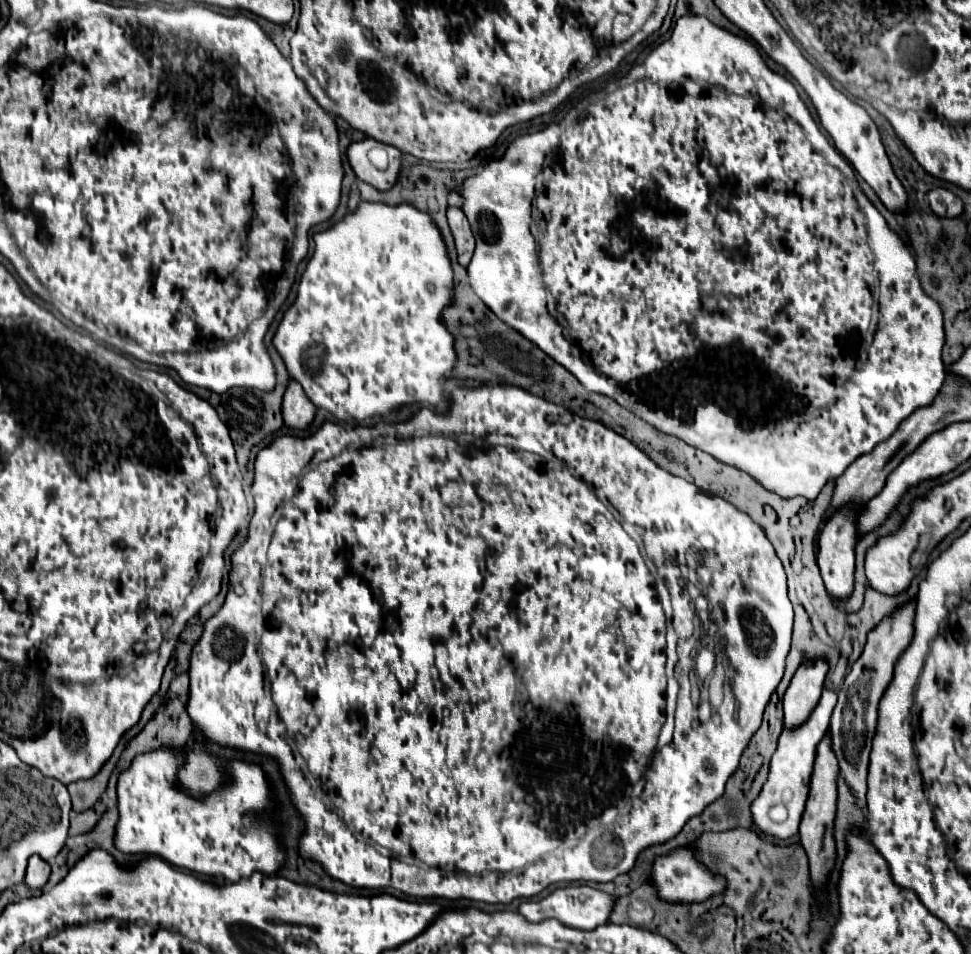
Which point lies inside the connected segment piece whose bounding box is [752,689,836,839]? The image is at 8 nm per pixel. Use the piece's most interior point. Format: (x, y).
(791, 767)

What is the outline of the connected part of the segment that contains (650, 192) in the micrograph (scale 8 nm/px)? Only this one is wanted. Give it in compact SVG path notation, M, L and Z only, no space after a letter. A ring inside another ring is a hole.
M684 15L676 21L672 37L658 45L644 63L634 66L627 74L626 81L628 83L620 81L596 95L590 95L588 99L582 99L560 123L550 125L550 131L558 131L558 141L540 141L538 133L519 136L510 143L502 157L490 159L482 165L480 173L462 183L462 195L466 199L462 211L466 213L476 237L476 251L468 265L470 285L504 323L520 331L554 361L564 365L588 391L612 397L658 431L676 435L716 459L746 471L766 489L784 499L798 495L816 499L828 479L840 477L856 457L870 453L876 443L888 439L896 431L898 423L916 409L916 405L928 405L928 401L938 393L946 371L940 357L944 345L940 305L922 291L916 277L914 257L908 253L906 243L886 225L880 211L862 193L852 165L820 133L796 87L788 79L770 71L752 43L716 27L706 17ZM686 81L694 81L692 89L686 87ZM536 175L538 195L534 195ZM530 215L536 229L534 237L530 235ZM534 241L538 243L542 267L536 257ZM876 281L878 325L872 343L868 343L866 357L862 359L866 343L860 335L870 325L870 289L876 287ZM546 289L550 289L556 303L558 319L554 319L547 309ZM714 289L718 293L712 297Z

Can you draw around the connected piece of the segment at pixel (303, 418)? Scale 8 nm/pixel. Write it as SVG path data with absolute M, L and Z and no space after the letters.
M290 381L284 401L282 401L282 419L284 425L290 425L294 429L306 429L314 419L314 405L308 401L306 393L302 391L300 383Z

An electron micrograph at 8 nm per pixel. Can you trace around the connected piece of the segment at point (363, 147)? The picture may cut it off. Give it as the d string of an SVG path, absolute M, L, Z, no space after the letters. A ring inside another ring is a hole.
M370 137L350 143L350 147L346 149L350 167L354 169L356 177L370 183L372 187L386 191L388 187L392 187L392 183L398 177L400 171L400 151L392 145L374 141ZM372 151L380 151L380 155L386 157L386 165L378 165L372 161Z

